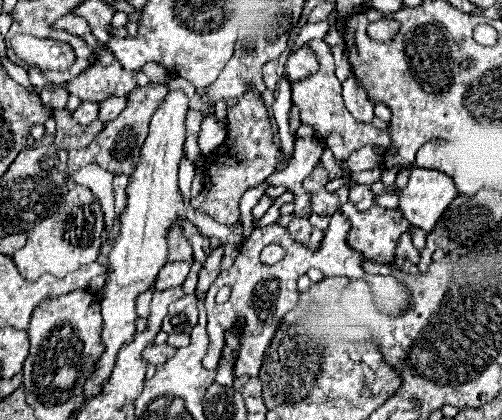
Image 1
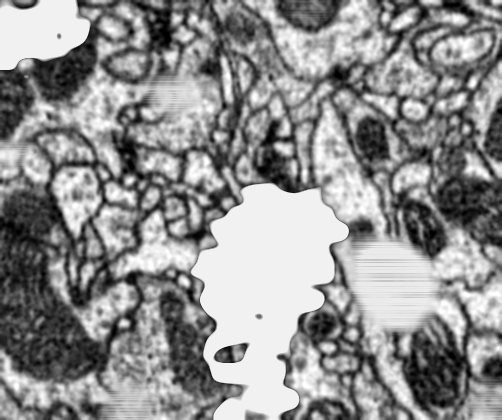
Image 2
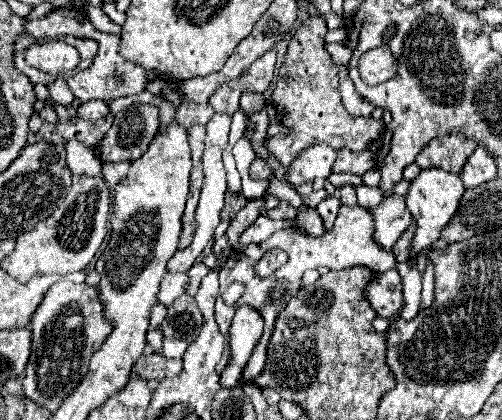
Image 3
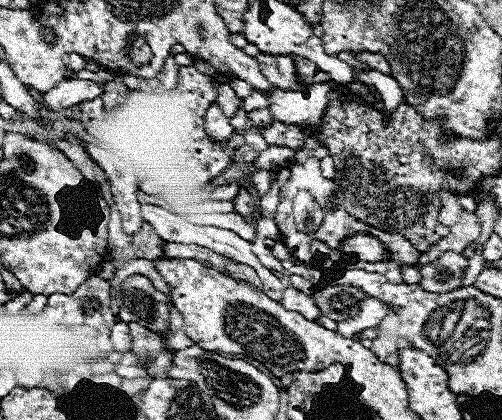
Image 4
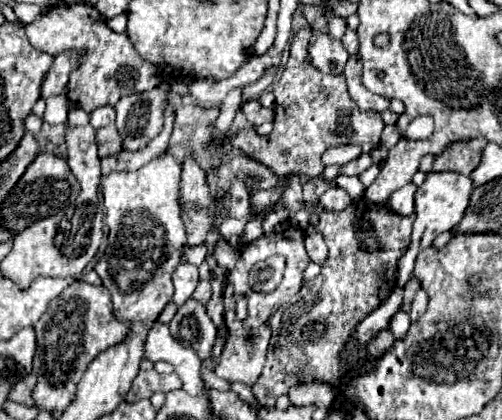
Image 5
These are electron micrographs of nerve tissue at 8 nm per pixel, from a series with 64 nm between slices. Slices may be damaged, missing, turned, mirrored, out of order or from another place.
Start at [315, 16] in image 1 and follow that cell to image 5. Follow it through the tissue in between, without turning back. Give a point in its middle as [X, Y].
[320, 115]

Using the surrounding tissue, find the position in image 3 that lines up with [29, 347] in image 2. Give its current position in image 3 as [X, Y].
[467, 350]

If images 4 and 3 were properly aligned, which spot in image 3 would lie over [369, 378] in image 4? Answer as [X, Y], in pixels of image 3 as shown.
[111, 362]

